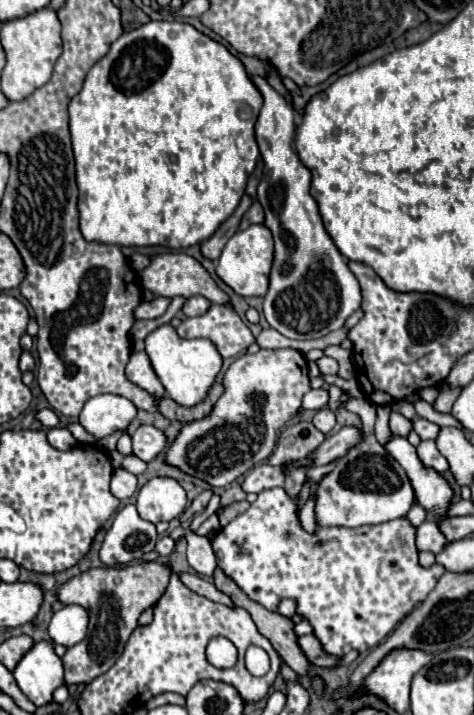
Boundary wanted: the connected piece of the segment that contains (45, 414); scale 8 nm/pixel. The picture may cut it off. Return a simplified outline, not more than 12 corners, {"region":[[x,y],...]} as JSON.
{"region":[[48,410],[36,414],[44,426],[56,428],[60,426],[58,414]]}

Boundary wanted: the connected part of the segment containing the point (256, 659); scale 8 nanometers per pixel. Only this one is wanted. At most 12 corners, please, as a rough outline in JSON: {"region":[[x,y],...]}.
{"region":[[250,646],[245,654],[248,671],[256,676],[256,665],[270,665],[262,648]]}

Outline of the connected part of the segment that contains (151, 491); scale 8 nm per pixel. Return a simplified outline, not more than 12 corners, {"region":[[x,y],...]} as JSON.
{"region":[[156,476],[140,488],[138,514],[152,524],[184,512],[188,498],[174,478]]}

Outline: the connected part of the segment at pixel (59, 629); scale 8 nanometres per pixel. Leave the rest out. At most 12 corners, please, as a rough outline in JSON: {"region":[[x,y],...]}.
{"region":[[72,604],[54,612],[48,634],[70,648],[86,636],[86,610]]}

